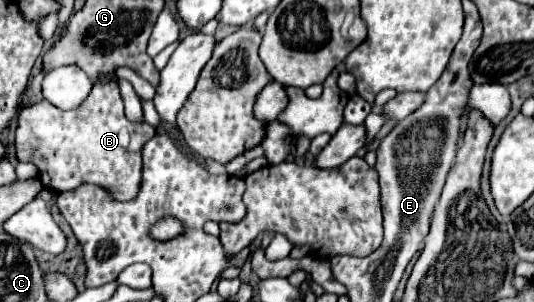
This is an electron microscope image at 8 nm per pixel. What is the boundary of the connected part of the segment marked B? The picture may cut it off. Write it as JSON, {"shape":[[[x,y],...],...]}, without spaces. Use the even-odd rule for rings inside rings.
{"shape":[[[94,83],[90,95],[78,109],[62,111],[52,103],[38,101],[18,115],[16,157],[38,167],[44,187],[54,191],[74,189],[82,183],[98,183],[116,201],[134,199],[142,177],[142,147],[156,135],[146,121],[128,121],[118,95],[118,85]],[[44,175],[44,177],[42,177]]]}

